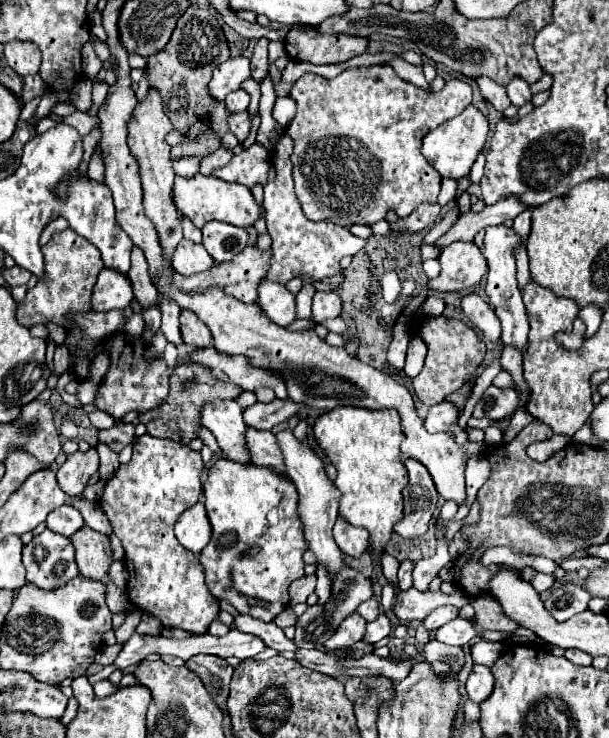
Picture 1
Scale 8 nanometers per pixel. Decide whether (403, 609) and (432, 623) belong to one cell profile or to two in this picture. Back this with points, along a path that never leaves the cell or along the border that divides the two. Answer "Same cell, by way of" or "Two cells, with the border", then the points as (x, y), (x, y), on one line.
Two cells, with the border (421, 623), (422, 620), (425, 620), (435, 609), (437, 609), (437, 607), (442, 607), (443, 605), (454, 605), (454, 607), (460, 609)

